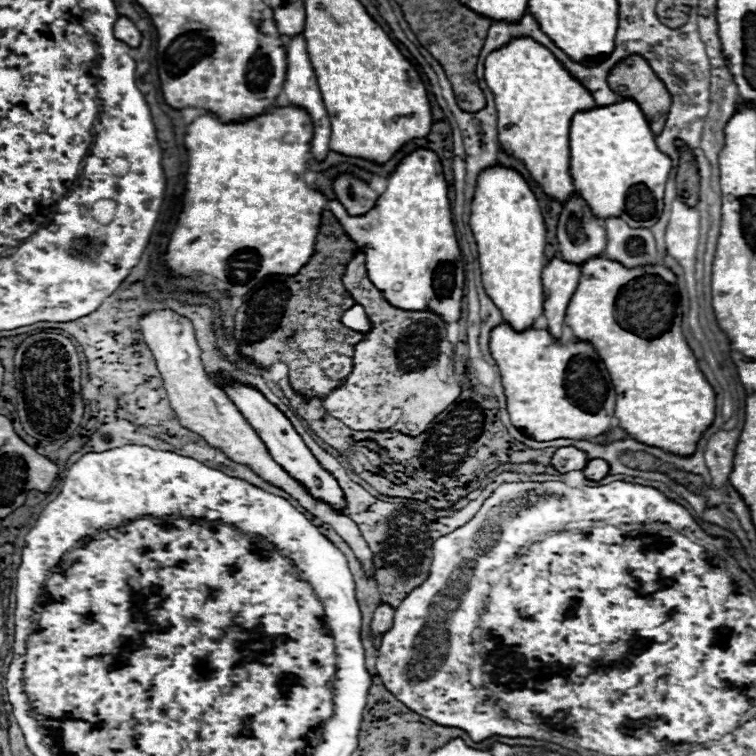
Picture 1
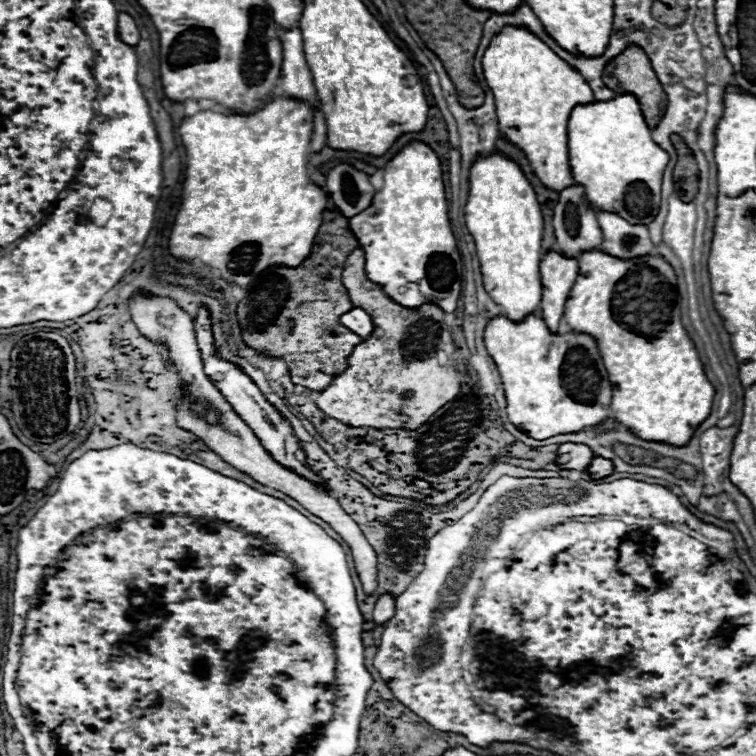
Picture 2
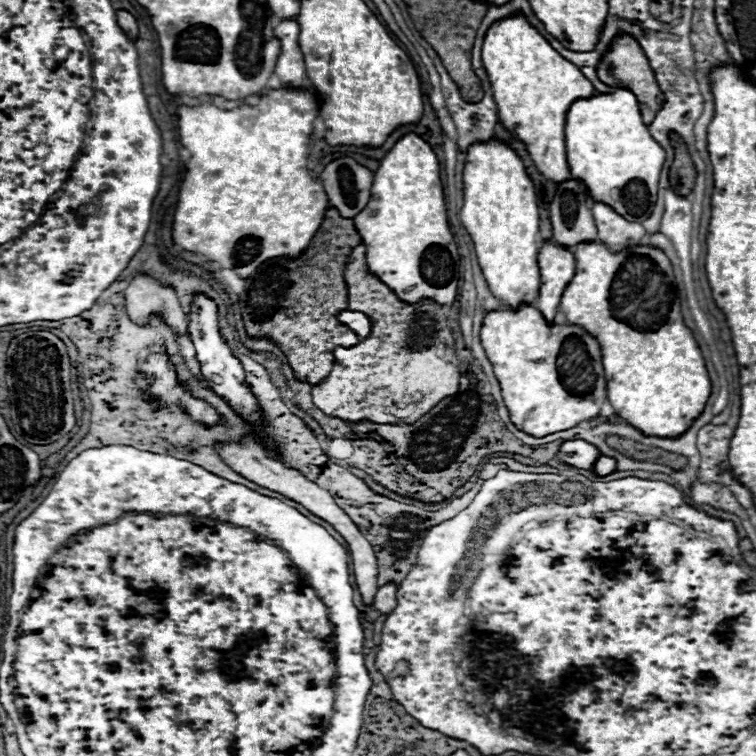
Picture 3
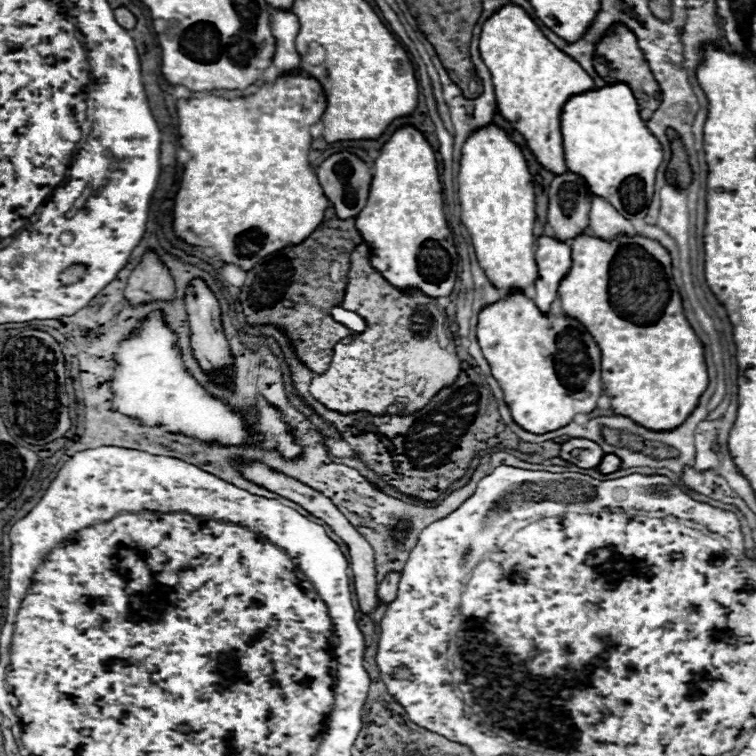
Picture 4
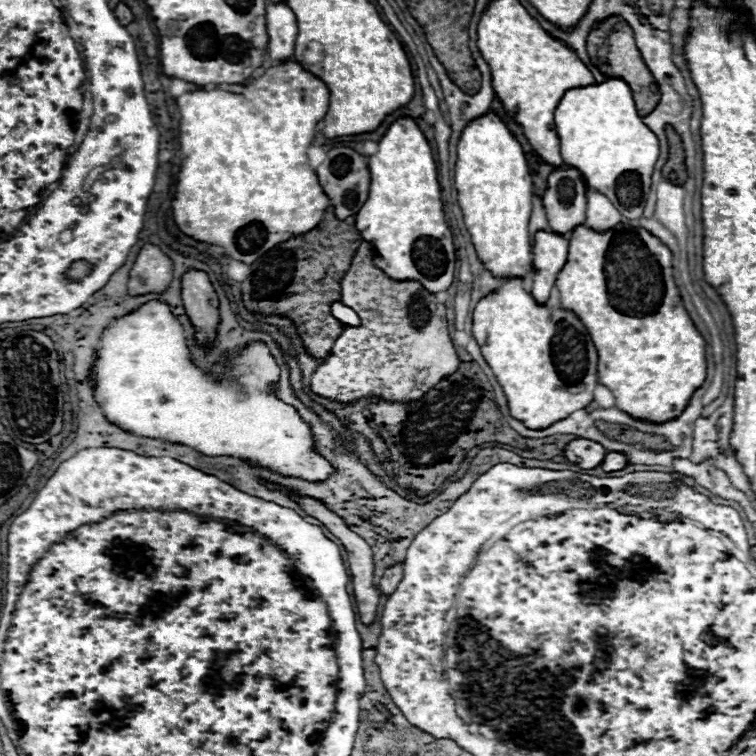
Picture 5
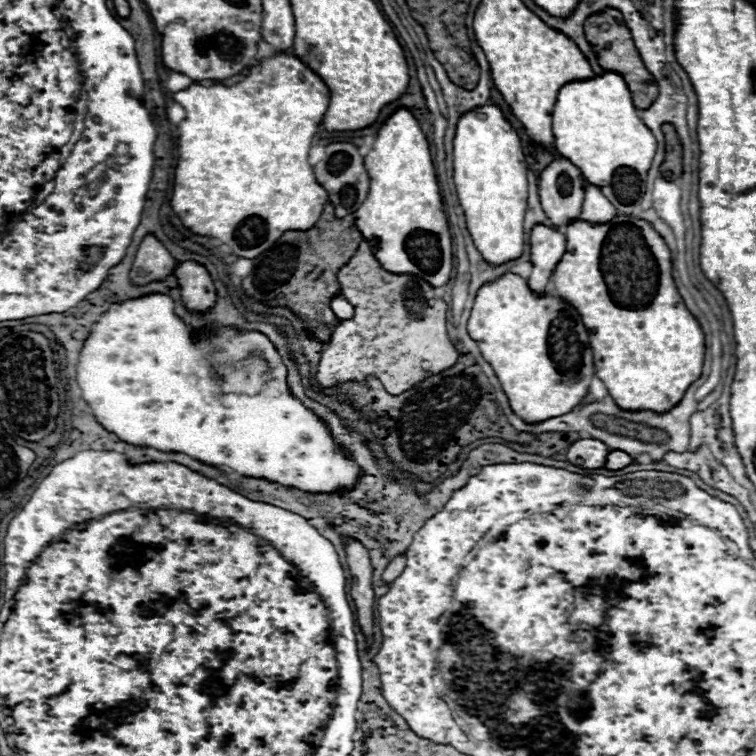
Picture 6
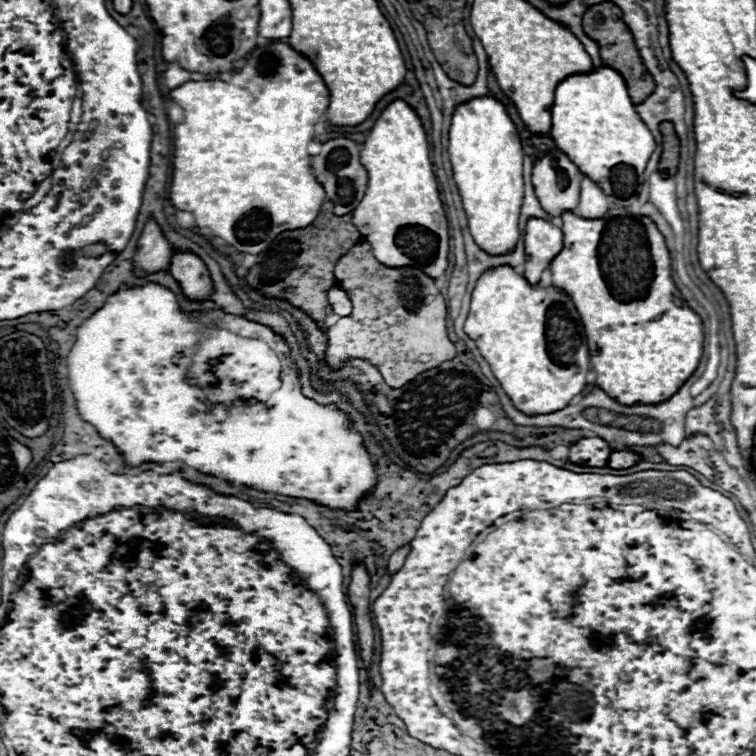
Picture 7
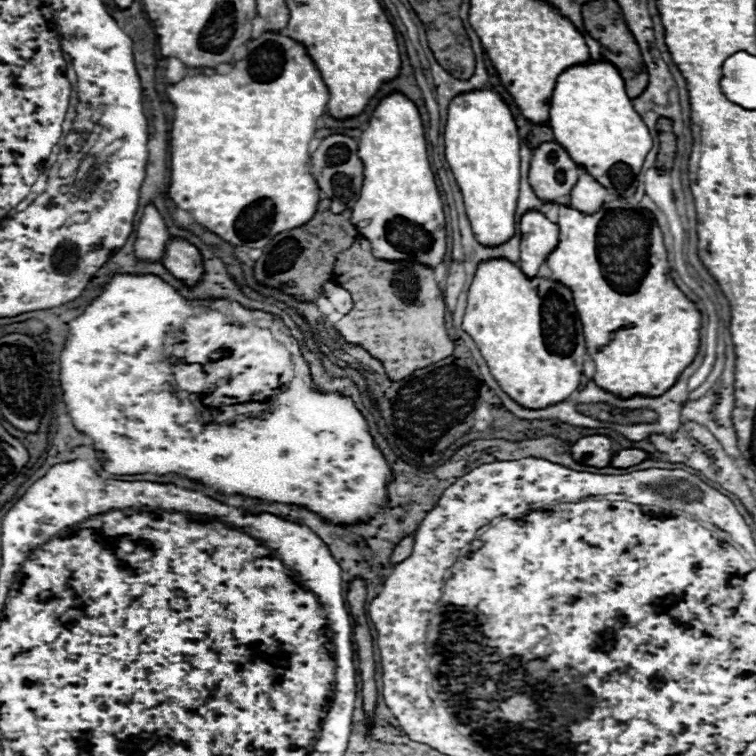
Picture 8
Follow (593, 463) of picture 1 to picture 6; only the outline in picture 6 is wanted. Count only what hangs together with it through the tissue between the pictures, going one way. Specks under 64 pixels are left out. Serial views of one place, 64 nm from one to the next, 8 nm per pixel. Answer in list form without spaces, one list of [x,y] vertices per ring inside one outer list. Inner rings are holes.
[[[612,450],[608,454],[608,458],[606,458],[606,466],[604,468],[608,468],[608,470],[620,470],[620,468],[630,466],[632,462],[634,462],[634,458],[630,454],[620,452],[620,450]]]

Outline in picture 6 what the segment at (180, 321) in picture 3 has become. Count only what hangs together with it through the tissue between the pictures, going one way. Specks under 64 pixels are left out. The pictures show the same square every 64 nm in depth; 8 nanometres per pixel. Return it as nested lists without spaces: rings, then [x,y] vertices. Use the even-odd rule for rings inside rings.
[[[148,234],[138,246],[130,278],[134,280],[134,284],[148,284],[150,280],[162,280],[172,274],[174,264],[176,260],[164,248],[164,244],[154,234]]]

